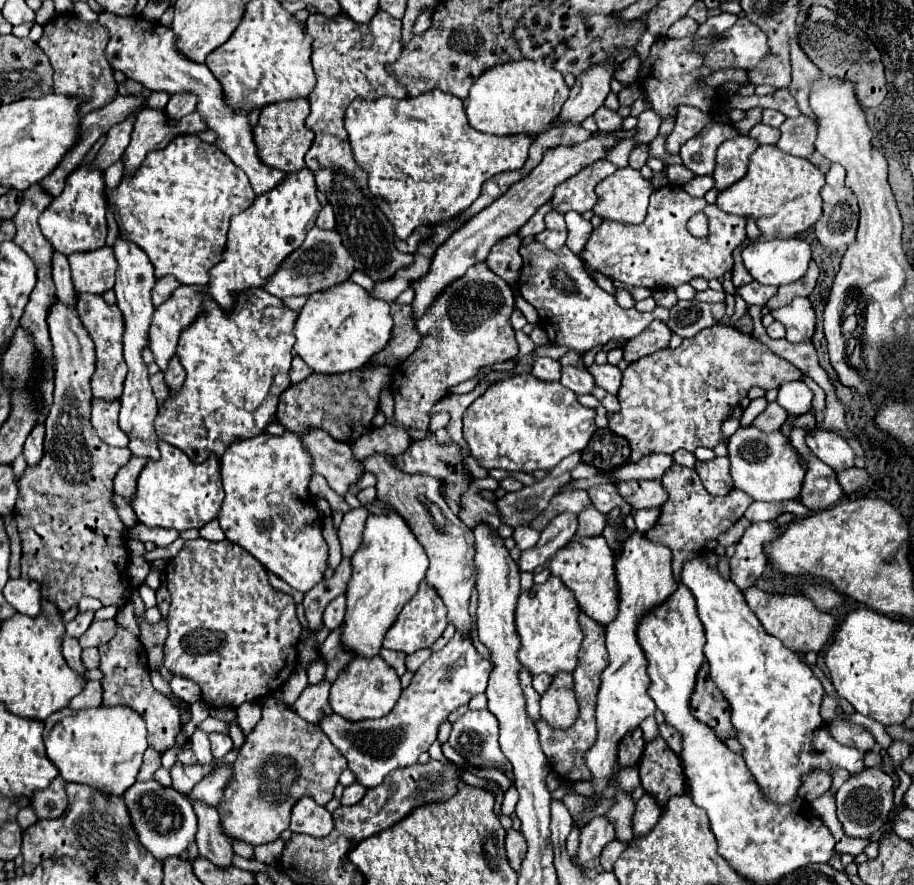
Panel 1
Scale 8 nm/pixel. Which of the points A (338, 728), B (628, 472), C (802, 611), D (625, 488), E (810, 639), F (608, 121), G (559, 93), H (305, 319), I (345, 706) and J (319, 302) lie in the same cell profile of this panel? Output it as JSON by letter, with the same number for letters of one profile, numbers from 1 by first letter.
{"A":1,"B":2,"C":3,"D":4,"E":3,"F":5,"G":6,"H":7,"I":8,"J":7}

